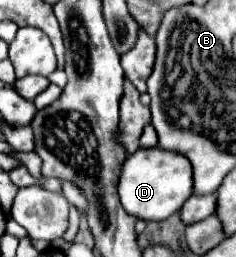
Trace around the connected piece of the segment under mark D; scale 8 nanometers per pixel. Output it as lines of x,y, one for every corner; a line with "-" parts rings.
138,148
134,154
126,156
118,180
118,194
124,210
144,222
160,222
176,214
182,204
192,196
192,166
176,152
166,152
162,148

